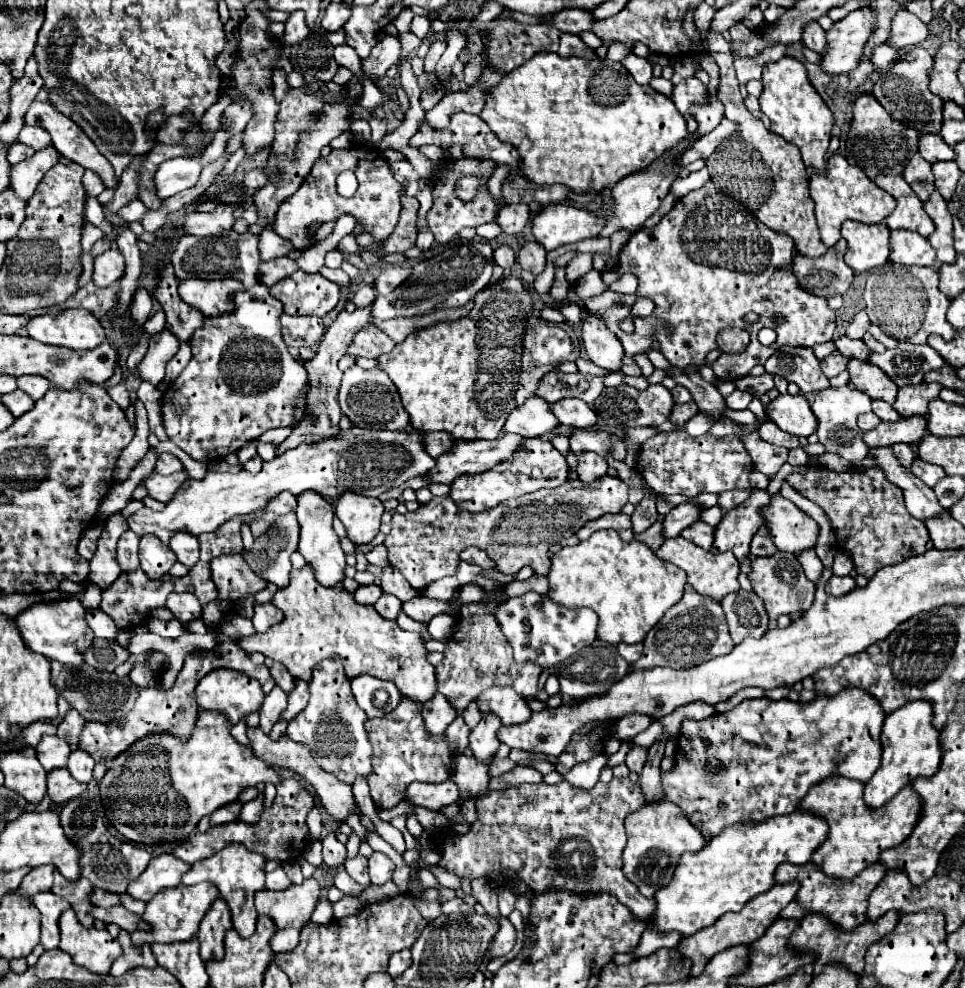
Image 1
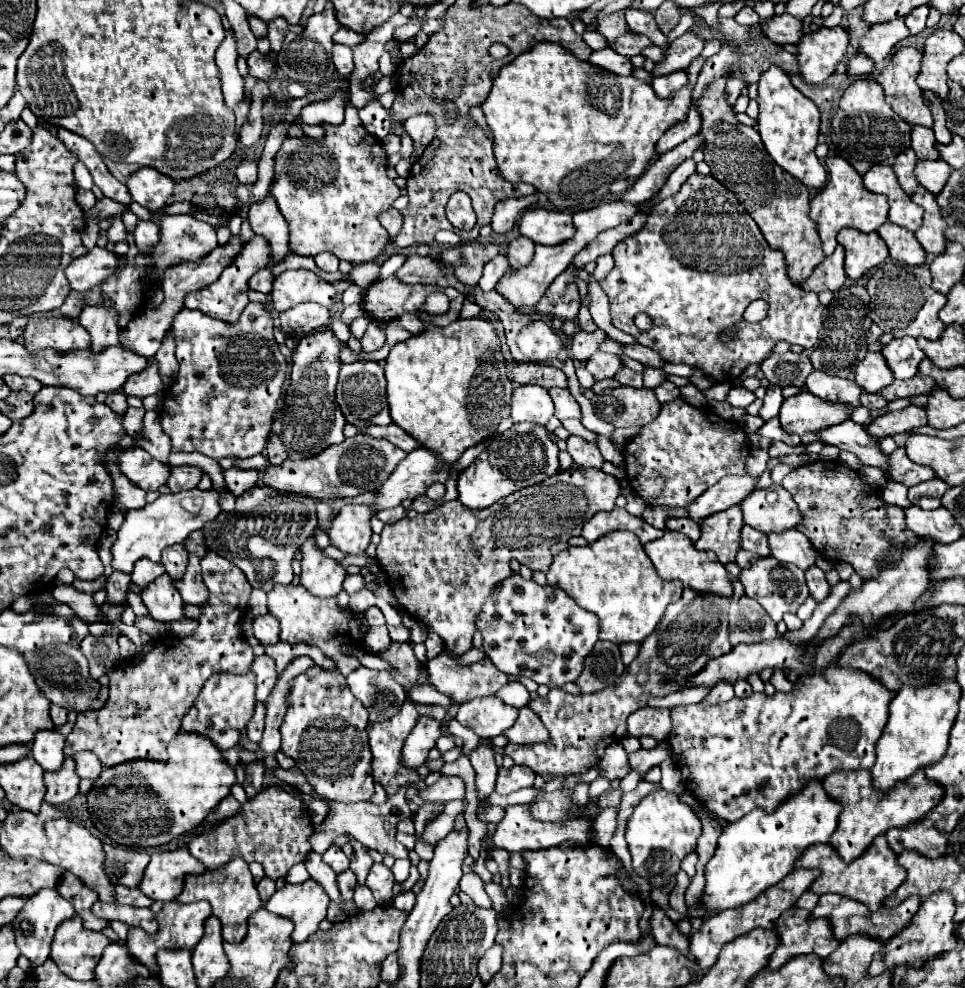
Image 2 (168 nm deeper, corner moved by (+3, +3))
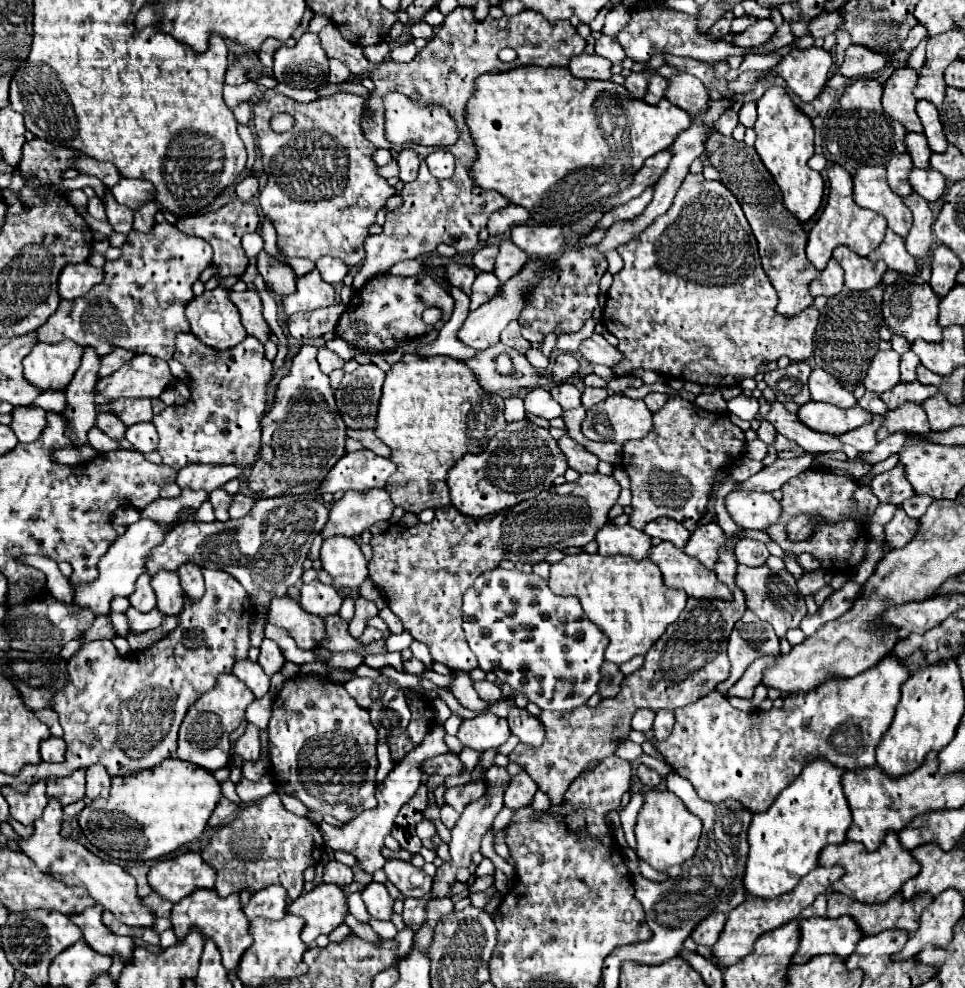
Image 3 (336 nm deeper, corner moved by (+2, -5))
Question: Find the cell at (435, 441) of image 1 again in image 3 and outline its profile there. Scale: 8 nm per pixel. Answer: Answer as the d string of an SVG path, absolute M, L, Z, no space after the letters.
M347 430L347 436L359 440L363 444L363 448L373 450L379 456L385 456L385 458L391 456L391 450L387 448L385 442L379 440L379 436L375 434L375 430Z

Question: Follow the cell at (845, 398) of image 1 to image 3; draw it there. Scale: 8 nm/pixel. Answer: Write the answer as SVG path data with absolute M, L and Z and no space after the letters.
M815 368L809 376L809 390L811 398L819 402L829 402L829 404L857 404L855 396L847 392L833 376L829 376L825 370Z

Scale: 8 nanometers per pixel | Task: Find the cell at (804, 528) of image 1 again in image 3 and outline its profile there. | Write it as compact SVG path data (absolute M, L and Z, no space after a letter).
M733 490L725 498L725 506L731 518L745 530L767 530L781 516L781 504L771 494Z

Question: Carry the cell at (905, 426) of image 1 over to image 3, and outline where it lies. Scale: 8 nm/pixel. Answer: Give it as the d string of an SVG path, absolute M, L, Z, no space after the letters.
M911 402L903 404L901 408L889 410L885 414L883 426L877 430L877 440L885 440L893 432L913 432L913 434L915 432L917 434L931 432L925 410L921 406L917 406L917 404L911 404Z

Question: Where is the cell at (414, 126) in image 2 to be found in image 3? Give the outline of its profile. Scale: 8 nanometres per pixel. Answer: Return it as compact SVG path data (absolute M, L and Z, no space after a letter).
M405 148L405 150L401 150L401 154L399 154L399 158L397 158L397 164L399 164L399 168L401 168L399 180L411 182L411 180L417 178L417 170L419 170L419 164L421 164L421 156L419 156L415 150Z

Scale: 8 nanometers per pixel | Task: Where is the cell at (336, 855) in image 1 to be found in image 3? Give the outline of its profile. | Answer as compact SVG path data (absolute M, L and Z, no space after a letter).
M331 860L325 864L325 870L323 870L323 880L325 882L331 882L331 884L337 884L339 888L347 886L353 882L353 870L337 860Z

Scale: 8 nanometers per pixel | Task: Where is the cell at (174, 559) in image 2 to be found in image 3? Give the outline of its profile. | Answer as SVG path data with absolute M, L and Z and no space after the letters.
M159 570L153 576L151 584L153 584L153 590L157 592L157 608L161 608L161 612L167 612L167 614L179 614L185 602L185 592L179 584L177 572Z

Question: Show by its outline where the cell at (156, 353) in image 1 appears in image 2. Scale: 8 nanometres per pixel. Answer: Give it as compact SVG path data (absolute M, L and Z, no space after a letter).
M150 362L144 372L138 372L130 376L122 388L126 396L136 396L136 398L146 398L150 394L156 394L162 390L162 380L158 376L158 364Z

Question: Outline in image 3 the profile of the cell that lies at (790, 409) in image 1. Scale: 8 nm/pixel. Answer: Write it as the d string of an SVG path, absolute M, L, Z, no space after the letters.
M807 402L799 408L797 412L797 418L817 430L817 432L827 432L827 434L835 434L835 436L841 436L849 430L855 430L863 424L867 424L871 420L871 414L865 412L863 408L859 406L853 406L849 410L843 410L843 408L837 408L833 404L825 404L825 402Z

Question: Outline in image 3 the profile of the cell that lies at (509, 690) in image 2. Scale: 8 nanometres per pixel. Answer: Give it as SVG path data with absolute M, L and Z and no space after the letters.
M457 672L453 684L451 684L451 692L455 694L455 698L461 702L461 706L465 706L467 710L473 712L483 712L485 708L489 708L489 704L485 700L479 698L479 694L475 692L475 688L469 684L469 676Z

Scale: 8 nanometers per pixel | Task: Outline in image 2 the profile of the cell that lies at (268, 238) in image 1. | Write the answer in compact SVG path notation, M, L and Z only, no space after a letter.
M254 236L254 238L244 246L244 250L238 254L236 262L230 264L230 266L220 274L220 278L218 278L216 282L212 282L210 286L206 286L206 288L202 288L202 290L198 290L198 292L188 294L188 296L184 298L184 306L186 306L186 308L192 308L192 310L200 310L200 312L204 312L204 314L210 316L210 318L216 318L216 320L224 320L224 322L228 322L228 324L234 324L234 322L240 318L244 306L248 304L248 278L250 278L256 270L260 270L262 266L266 266L268 262L270 262L270 248L268 248L268 244L264 242L262 236Z

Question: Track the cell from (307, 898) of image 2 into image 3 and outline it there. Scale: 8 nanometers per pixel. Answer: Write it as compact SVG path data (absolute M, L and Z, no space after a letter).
M319 884L311 892L303 892L287 906L287 914L301 916L305 926L301 940L309 946L317 936L331 934L347 914L347 900L341 888L335 884Z

